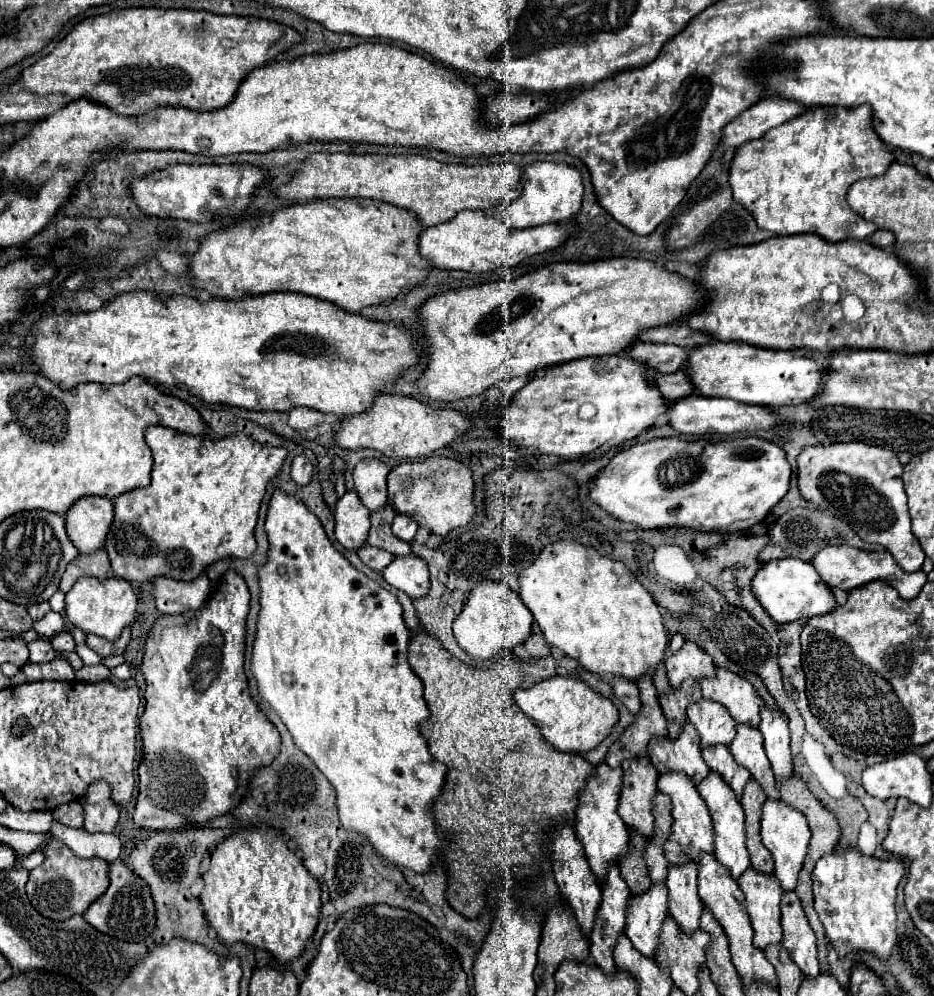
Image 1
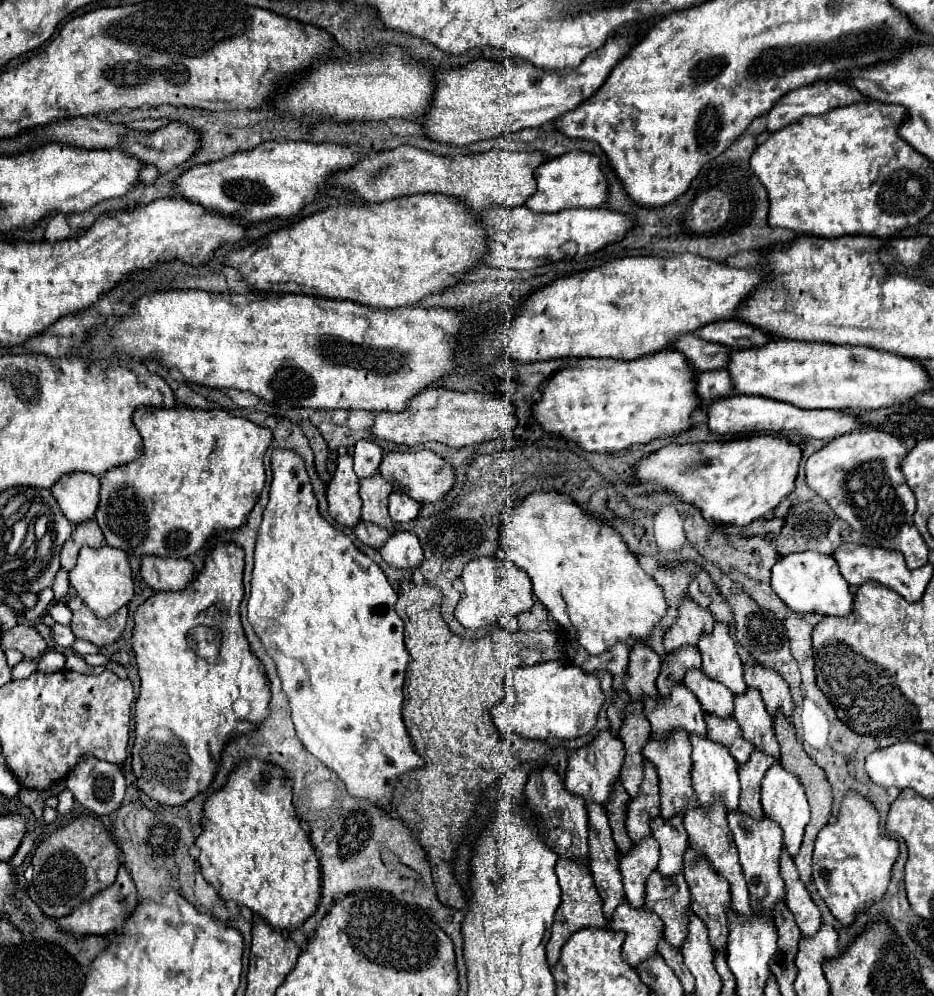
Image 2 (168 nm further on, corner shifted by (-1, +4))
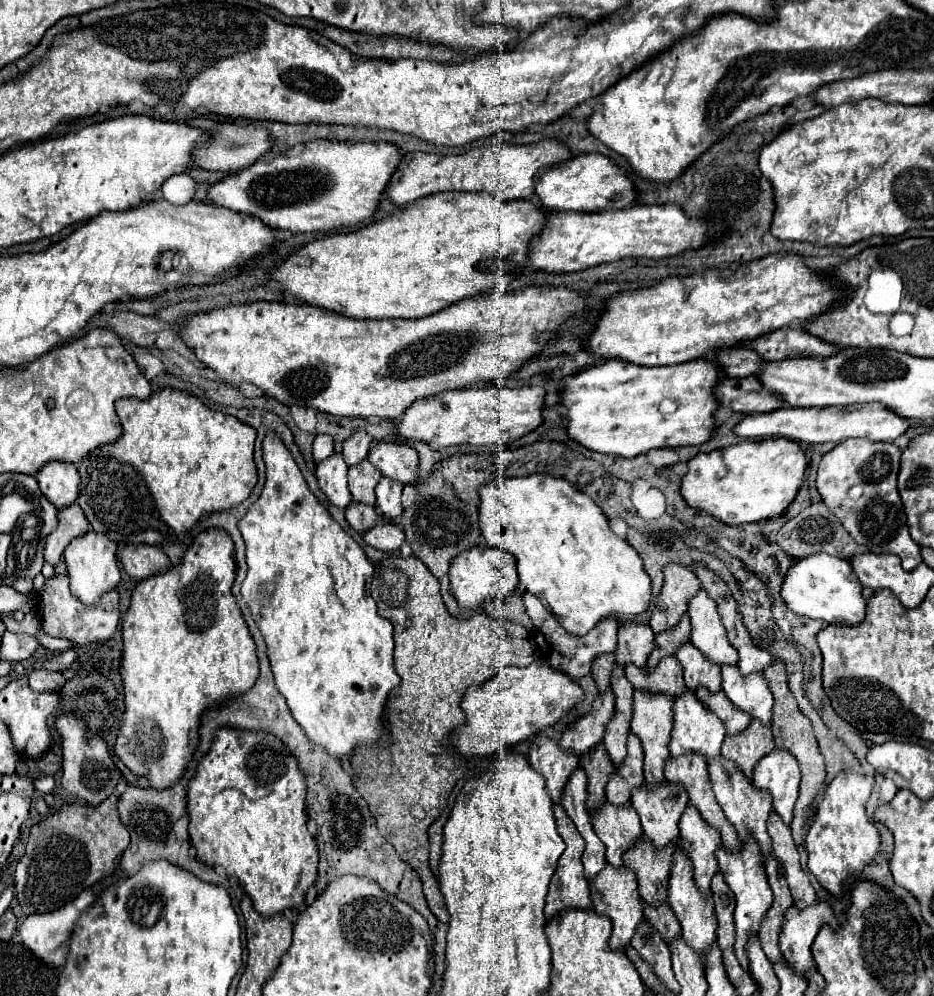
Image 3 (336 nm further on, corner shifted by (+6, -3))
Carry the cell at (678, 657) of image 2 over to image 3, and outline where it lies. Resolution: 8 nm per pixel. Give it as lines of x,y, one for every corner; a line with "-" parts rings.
687,615
681,619
677,629
673,629
673,633
659,633
659,635
655,635
655,651
649,655
647,669
653,671
665,657
677,655
677,651
683,645
689,643
689,635
691,635
691,625
689,625
689,617

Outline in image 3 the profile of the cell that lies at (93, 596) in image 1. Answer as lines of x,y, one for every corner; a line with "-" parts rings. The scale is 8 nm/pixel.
93,531
69,543
69,547
65,549
65,563
67,563
67,577
69,577
71,593
87,607
97,607
101,601
101,595
115,589
121,581
121,571
117,565
117,545

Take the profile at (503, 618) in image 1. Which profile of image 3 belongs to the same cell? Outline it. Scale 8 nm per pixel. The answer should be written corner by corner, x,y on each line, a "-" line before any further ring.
473,547
473,549
457,555
449,569
449,581
451,581
451,591
453,591
461,611
477,609
487,599
511,597
517,593
517,587
519,587
519,575
517,575
517,565
513,561
513,555
501,553
499,549
489,549
489,547
485,547
485,549

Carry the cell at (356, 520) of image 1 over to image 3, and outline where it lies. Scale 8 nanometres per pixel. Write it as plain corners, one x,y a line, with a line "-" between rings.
333,453
317,465
319,489
325,493
331,505
345,509
351,503
351,493
347,489
347,465
341,453

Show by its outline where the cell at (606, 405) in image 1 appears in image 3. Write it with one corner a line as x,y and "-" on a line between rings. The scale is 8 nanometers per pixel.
609,359
603,365
583,369
579,373
563,379
561,403
567,409
567,433
579,445
619,457
637,457
651,449
673,449
685,445
701,445
713,433
713,413
717,401
713,397
713,385
717,383
719,373
713,361
685,361
685,365
671,365
661,369
649,369
633,365
627,361

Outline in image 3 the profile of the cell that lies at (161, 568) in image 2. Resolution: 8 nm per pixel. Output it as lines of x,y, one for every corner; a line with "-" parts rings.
127,545
121,551
121,563
125,573
135,581
143,581
155,573
165,573
171,569
171,561
163,549
151,545

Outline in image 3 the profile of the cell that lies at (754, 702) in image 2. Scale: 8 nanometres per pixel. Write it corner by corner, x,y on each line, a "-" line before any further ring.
737,667
721,669
721,675
721,691
729,701
751,719
757,719
761,725
769,725
773,695
765,685
765,677
749,677
749,681
745,681
745,677
737,673

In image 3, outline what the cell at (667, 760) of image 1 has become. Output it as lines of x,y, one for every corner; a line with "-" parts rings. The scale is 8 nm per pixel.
665,657
665,661
661,661
661,665
653,669
653,673
645,669
637,669
635,665
629,665
629,669
625,669
625,677
633,685
633,689
639,689
639,691
661,693
661,695
669,695
671,699
677,699
685,693
681,665
675,657
669,657
669,659

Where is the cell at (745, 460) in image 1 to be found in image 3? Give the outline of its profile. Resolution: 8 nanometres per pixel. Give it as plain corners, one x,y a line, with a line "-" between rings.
761,439
761,441
743,441
727,449
715,449
711,453
699,453
687,461
687,473
681,477
679,491
689,507
705,511
725,525
743,525
757,523
761,519
773,519
781,515
787,505
793,501
797,489
803,483
807,469
807,459
801,447
795,441
787,439

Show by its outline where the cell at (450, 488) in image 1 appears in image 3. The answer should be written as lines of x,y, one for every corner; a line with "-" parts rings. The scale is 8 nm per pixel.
377,443
371,447
367,459
383,477
397,479
401,485
415,485
419,481
419,453
405,443

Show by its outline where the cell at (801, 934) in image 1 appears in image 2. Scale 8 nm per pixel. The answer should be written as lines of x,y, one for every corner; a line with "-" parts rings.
782,848
782,856
780,856
780,866
782,866
782,878
786,882
786,904
792,910
802,936
808,938
808,936
816,934
822,924
820,910
814,904
804,882
800,882
796,864
794,864
792,856
788,854
788,850
784,850
784,848

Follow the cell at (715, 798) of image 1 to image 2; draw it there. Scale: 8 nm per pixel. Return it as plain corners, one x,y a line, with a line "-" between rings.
690,734
692,744
692,786
702,806
708,806
718,796
724,798
726,810
736,810
738,796
740,796
740,782
738,782
738,766
732,754
724,750
724,746
716,746
710,738

